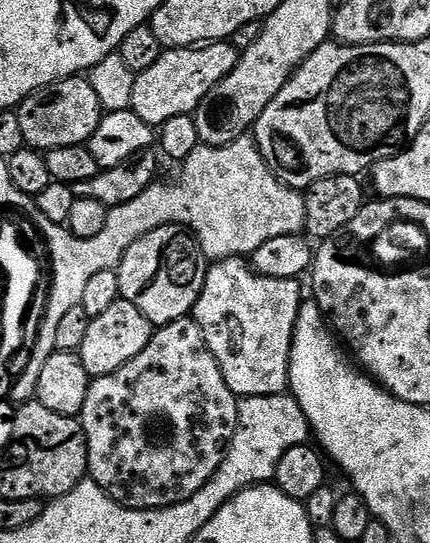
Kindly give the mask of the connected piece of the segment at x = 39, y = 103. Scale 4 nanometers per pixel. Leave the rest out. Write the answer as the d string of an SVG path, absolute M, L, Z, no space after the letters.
M87 77L59 79L25 97L18 108L24 144L44 153L62 147L81 147L93 137L105 110Z

